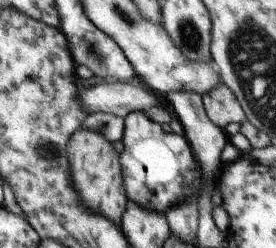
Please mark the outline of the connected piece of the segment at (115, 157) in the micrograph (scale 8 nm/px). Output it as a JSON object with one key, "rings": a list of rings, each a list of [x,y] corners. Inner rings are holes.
{"rings":[[[80,127],[68,141],[67,155],[73,187],[81,198],[81,203],[87,209],[109,218],[111,223],[120,225],[129,200],[125,191],[120,154],[116,152],[112,143],[99,132]]]}

